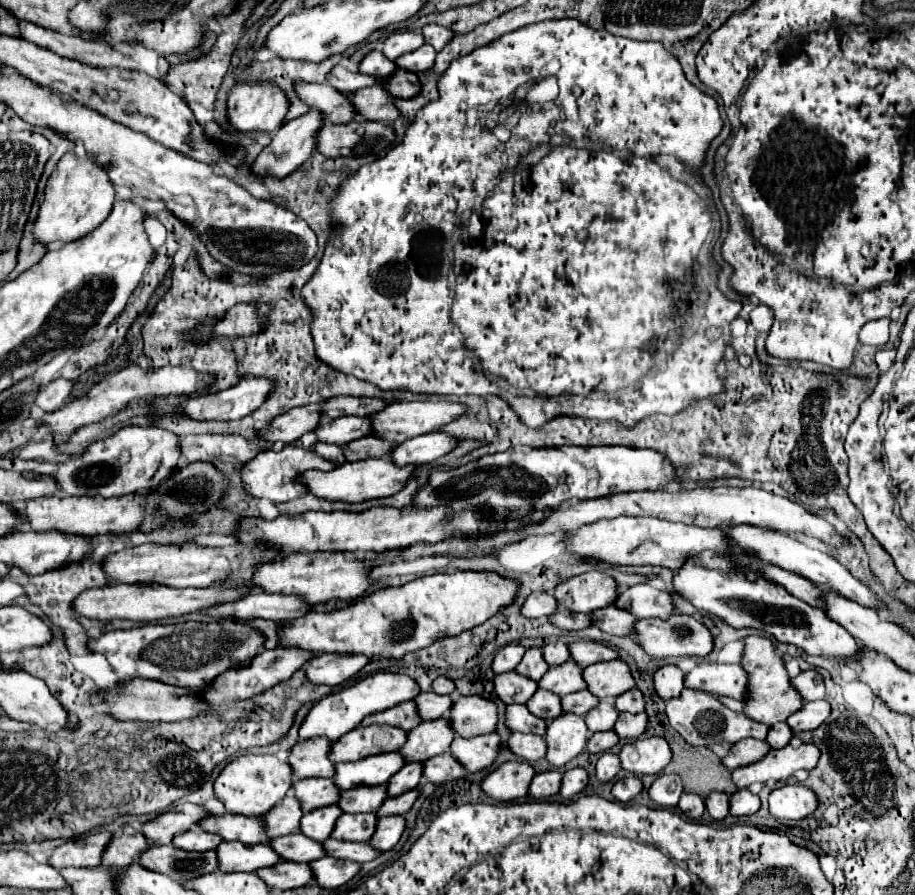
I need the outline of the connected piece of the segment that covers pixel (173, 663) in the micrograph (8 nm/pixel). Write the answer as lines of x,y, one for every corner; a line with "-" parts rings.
237,620
217,622
179,622
179,624
145,624
131,630
113,630
91,640
95,652
105,654
111,668
121,680
149,678
183,688
205,688
227,668
247,666
263,648
265,636
253,626

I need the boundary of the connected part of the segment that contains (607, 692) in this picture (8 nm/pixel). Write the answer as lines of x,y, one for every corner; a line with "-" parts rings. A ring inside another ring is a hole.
623,660
591,664
583,670
583,678
589,692
593,692
597,698
617,698
623,692
635,688
635,678

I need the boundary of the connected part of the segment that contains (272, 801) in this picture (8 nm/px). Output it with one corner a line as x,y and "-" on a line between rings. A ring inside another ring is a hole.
245,754
235,758
231,764
223,768
223,772
215,780
215,796
225,804
225,808
233,814
243,816
265,816
291,788
291,766
287,762
279,762
275,756
261,754

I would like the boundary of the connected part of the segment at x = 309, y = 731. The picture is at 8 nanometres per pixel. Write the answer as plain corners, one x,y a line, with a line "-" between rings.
375,672
375,674
359,680
355,686
349,686
337,694
329,694
325,698
321,698
307,714
307,718
299,730
299,736
301,736
299,740
309,740
309,738
317,738
317,736
327,736
331,740
339,740
339,736
357,728
363,722
363,718
367,718
369,714
383,712
383,710
393,708
407,700
415,700
415,696
419,696
419,692
421,692
419,684
415,684
415,680
411,680
405,674

